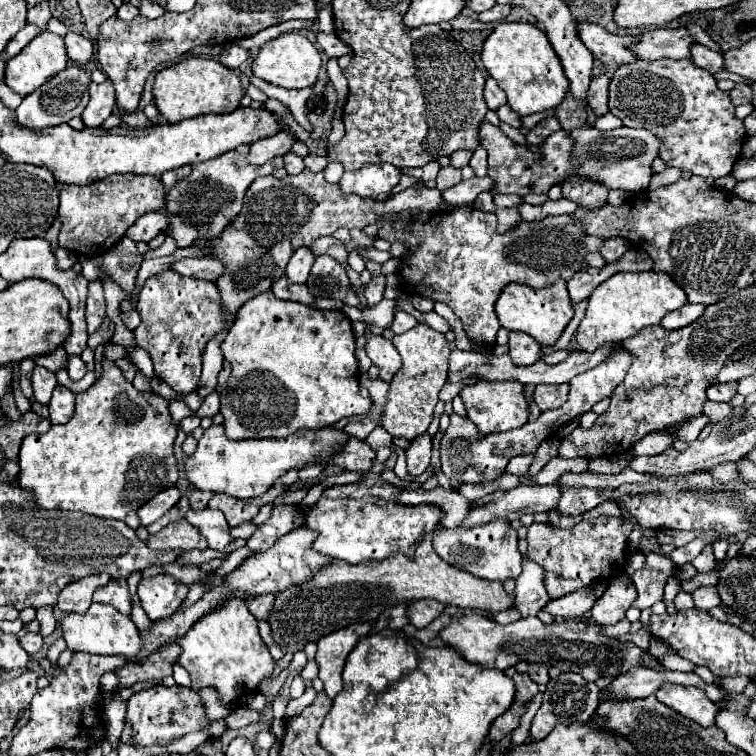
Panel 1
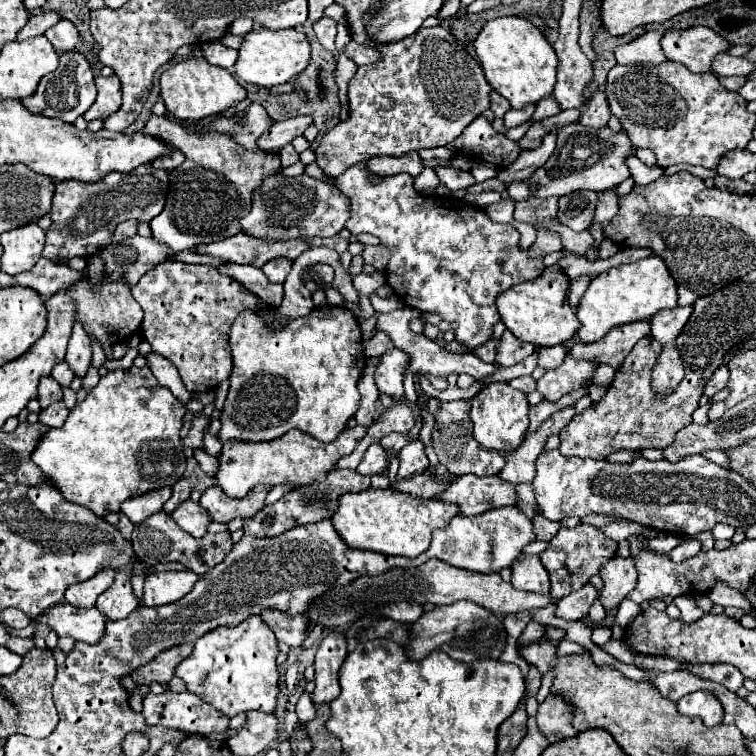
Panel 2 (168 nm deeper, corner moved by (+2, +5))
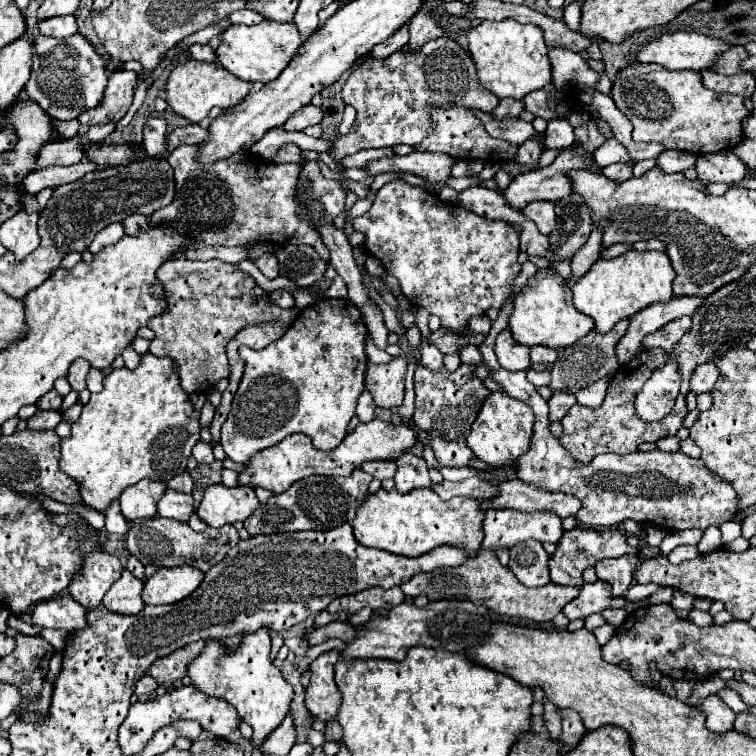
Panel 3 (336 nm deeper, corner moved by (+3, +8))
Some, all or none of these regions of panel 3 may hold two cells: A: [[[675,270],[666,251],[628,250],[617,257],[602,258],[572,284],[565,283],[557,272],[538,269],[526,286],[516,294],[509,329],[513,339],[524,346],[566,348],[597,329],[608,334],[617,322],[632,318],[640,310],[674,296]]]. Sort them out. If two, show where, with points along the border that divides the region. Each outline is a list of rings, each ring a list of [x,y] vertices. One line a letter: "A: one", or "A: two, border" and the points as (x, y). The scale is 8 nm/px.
A: two, border (570, 284), (569, 288), (573, 304), (590, 317), (594, 322), (594, 328)

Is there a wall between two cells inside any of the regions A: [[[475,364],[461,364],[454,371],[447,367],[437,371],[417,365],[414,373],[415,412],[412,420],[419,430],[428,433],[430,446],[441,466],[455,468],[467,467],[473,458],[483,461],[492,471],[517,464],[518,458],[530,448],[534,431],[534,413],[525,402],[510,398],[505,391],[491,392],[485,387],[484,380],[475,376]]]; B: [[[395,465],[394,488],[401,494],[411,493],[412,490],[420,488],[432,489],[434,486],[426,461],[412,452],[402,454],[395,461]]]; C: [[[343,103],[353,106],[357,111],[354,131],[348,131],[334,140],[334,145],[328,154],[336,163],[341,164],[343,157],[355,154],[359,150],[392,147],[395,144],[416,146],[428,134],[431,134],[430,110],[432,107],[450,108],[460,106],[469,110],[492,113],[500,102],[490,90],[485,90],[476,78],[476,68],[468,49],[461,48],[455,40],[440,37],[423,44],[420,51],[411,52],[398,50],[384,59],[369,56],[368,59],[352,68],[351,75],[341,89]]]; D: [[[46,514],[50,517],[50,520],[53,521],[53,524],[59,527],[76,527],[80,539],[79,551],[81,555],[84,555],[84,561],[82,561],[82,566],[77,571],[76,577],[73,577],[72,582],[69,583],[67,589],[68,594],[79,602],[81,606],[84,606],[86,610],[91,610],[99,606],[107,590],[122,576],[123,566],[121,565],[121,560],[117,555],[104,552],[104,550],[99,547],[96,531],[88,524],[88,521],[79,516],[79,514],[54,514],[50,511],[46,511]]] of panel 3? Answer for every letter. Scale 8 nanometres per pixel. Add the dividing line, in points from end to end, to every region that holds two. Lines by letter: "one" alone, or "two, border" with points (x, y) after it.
A: two, border (492, 393), (482, 402), (477, 410), (469, 433), (465, 437), (465, 443), (474, 457)
B: one
C: one
D: one

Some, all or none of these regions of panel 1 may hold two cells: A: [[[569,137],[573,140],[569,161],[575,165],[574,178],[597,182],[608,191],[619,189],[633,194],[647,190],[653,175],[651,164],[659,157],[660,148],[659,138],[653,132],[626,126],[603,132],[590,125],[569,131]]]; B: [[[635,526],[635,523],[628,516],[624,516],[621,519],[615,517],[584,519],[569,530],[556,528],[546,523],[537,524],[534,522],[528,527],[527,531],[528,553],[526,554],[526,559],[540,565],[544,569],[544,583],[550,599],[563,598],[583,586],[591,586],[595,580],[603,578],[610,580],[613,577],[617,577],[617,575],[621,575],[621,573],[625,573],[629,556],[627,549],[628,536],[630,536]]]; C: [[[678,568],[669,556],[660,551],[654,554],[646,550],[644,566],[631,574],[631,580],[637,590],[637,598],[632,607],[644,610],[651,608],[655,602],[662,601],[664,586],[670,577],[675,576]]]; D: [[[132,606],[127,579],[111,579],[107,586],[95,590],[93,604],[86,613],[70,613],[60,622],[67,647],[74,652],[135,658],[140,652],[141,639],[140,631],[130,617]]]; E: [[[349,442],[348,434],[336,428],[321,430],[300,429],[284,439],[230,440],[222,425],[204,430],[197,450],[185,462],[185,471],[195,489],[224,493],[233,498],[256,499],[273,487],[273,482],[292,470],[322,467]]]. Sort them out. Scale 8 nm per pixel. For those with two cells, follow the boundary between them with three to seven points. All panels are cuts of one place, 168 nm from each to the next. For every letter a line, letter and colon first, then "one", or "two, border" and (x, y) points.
A: one
B: one
C: one
D: two, border (93, 603), (107, 603), (120, 612), (129, 615)
E: one

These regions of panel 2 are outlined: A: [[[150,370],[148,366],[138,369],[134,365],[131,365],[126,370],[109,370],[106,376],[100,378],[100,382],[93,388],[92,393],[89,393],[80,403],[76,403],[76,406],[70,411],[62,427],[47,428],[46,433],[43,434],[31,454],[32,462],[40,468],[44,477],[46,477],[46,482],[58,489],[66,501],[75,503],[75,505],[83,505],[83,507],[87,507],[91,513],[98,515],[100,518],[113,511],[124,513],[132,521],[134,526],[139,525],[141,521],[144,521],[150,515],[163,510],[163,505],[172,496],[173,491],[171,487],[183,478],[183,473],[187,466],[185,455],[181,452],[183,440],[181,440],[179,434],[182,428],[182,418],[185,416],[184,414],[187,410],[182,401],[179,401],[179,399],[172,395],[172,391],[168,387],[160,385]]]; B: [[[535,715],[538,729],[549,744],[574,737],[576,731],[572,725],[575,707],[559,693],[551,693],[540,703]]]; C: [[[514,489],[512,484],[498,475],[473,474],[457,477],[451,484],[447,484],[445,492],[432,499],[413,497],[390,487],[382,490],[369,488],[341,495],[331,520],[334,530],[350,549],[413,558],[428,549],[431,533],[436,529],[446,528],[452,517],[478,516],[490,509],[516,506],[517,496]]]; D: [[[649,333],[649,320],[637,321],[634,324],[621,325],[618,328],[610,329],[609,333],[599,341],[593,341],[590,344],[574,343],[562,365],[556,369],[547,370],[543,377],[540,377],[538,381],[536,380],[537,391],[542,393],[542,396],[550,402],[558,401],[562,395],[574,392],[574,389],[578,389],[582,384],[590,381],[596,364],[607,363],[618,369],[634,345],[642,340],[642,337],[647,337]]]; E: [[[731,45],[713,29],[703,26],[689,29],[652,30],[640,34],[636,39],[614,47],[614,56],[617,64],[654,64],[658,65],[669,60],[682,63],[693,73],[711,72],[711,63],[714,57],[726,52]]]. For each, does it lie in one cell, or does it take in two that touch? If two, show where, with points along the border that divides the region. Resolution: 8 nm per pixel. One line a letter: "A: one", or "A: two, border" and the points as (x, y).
A: two, border (170, 488), (162, 486), (133, 496), (120, 506), (121, 511)
B: one
C: two, border (435, 499), (452, 502), (458, 509), (458, 515)
D: two, border (568, 356), (576, 359), (585, 359), (595, 364)
E: two, border (663, 30), (659, 43), (667, 59)

